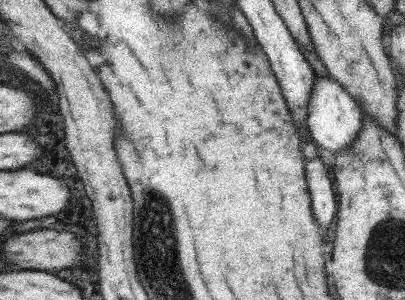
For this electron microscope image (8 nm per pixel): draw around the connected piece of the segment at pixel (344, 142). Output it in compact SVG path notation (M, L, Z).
M315 74L315 82L306 104L306 128L312 140L320 148L330 150L333 154L346 152L362 128L360 105L336 81L330 78L317 78Z

